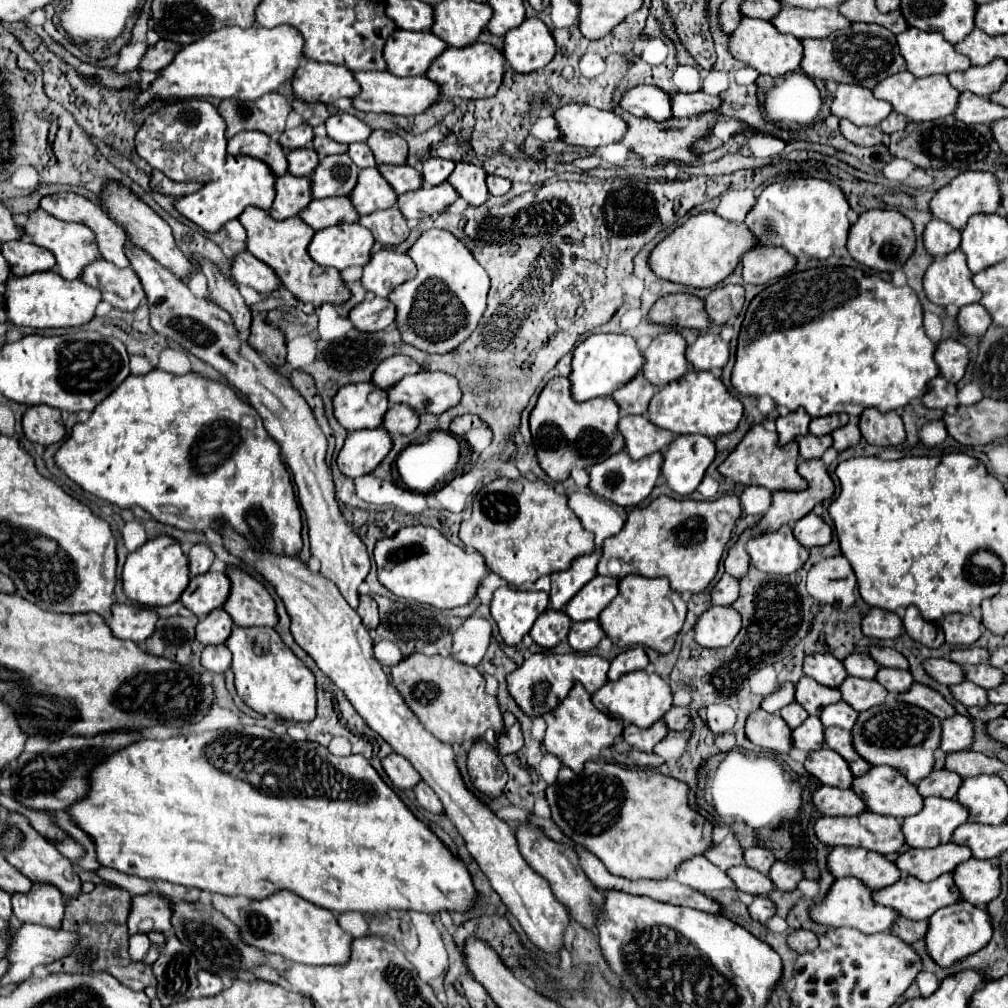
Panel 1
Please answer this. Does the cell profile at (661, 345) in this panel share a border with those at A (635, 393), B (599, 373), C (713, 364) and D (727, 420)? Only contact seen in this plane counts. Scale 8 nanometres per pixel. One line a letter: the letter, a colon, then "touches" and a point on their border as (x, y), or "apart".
A: touches (649, 381)
B: touches (644, 361)
C: touches (687, 358)
D: touches (676, 379)

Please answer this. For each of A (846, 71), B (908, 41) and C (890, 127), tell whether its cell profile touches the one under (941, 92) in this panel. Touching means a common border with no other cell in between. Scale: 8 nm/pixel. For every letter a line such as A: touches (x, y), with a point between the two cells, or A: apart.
A: touches (887, 77)
B: touches (923, 76)
C: touches (901, 115)

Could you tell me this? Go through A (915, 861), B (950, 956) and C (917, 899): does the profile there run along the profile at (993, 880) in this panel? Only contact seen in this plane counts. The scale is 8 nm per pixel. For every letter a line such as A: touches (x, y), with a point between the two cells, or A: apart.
A: touches (960, 863)
B: touches (972, 904)
C: touches (955, 887)

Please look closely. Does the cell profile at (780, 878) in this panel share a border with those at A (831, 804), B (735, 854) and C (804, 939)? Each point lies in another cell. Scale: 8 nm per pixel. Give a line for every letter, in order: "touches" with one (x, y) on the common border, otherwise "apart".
A: apart
B: apart
C: apart

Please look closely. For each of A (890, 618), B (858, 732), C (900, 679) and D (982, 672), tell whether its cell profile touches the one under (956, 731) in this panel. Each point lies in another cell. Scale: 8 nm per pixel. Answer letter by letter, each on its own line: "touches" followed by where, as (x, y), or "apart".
A: apart
B: touches (940, 732)
C: apart
D: apart

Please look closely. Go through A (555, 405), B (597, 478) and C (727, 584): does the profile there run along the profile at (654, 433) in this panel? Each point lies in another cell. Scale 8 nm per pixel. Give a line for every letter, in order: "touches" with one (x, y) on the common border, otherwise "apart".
A: touches (621, 432)
B: touches (641, 458)
C: apart

